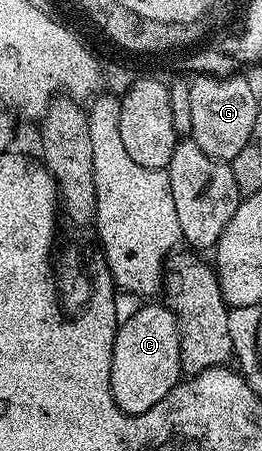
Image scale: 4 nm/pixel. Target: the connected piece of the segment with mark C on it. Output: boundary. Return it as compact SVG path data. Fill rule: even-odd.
M165 304L143 306L136 314L122 319L115 332L113 364L111 365L111 391L113 400L127 414L149 412L181 380L181 344L179 325L175 314Z

